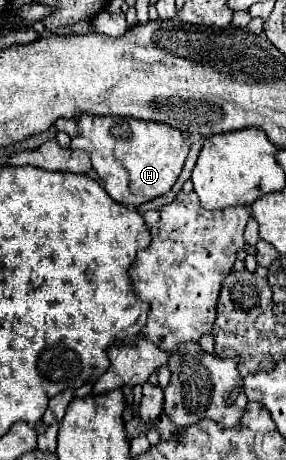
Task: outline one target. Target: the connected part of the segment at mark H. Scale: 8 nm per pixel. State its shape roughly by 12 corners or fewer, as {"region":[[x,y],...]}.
{"region":[[83,113],[73,149],[127,207],[165,195],[191,145],[167,123]]}

